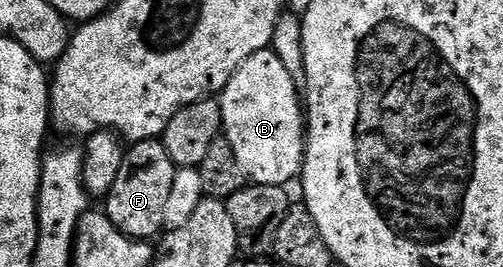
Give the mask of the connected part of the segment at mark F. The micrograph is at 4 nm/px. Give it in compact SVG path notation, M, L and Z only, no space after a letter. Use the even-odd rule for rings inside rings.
M149 140L129 145L122 172L118 172L118 180L114 180L114 188L106 199L110 221L130 238L155 239L155 234L159 235L165 229L164 217L177 169L163 141Z

